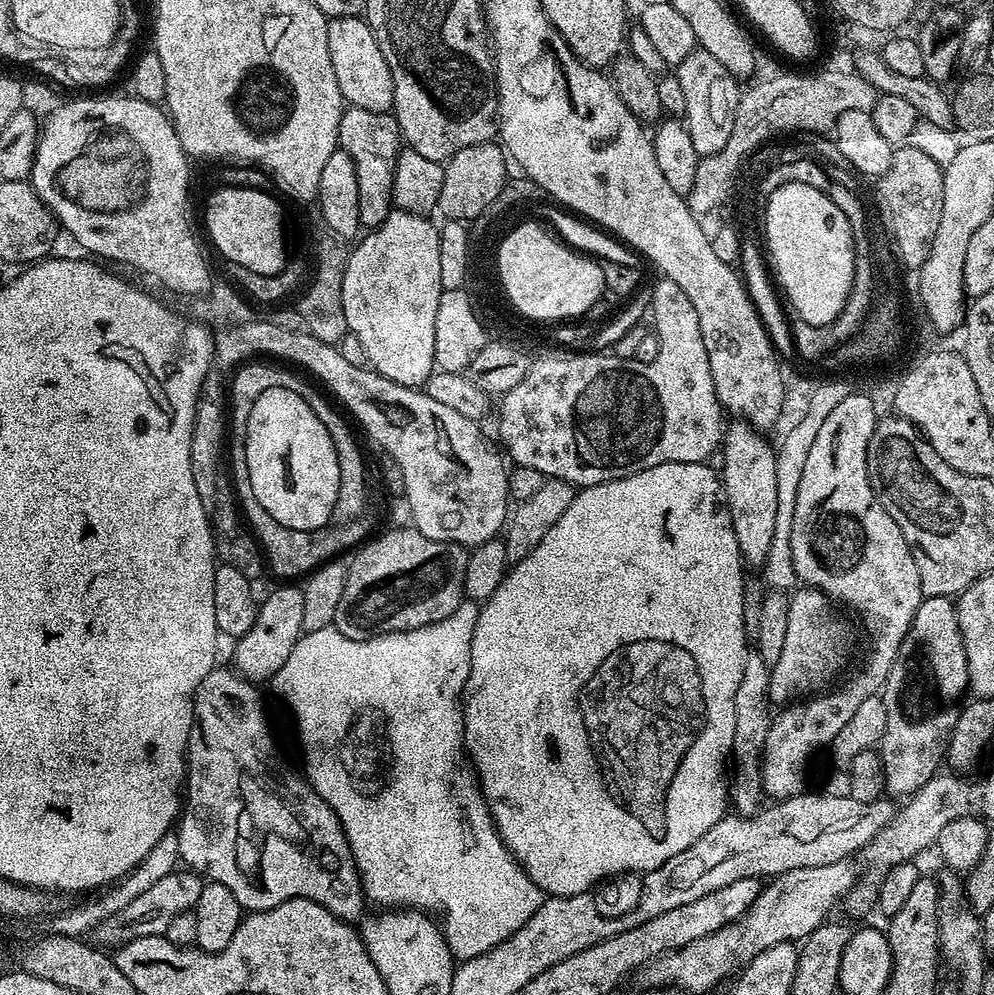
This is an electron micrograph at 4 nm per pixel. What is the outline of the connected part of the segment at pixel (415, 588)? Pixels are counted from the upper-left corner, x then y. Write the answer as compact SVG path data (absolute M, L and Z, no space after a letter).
M415 526L393 527L389 531L382 533L377 540L369 539L348 564L346 590L342 590L334 621L335 628L346 634L346 638L369 640L375 636L385 636L388 632L405 632L430 626L434 622L450 618L450 614L454 614L454 610L458 610L458 606L466 598L464 579L469 549L454 544L451 540L426 538L426 534L419 532Z

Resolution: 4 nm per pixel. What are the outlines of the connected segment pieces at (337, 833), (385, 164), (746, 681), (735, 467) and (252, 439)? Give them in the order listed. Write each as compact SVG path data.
M217 666L210 674L205 675L203 687L200 689L200 711L195 719L204 716L203 722L198 724L198 732L204 738L204 749L200 752L200 769L196 772L196 781L192 784L192 793L188 796L188 805L182 808L182 815L178 820L178 846L180 847L180 860L183 861L191 871L207 878L213 884L226 886L234 898L238 898L241 909L248 912L261 912L267 908L278 906L295 896L301 896L307 900L318 902L318 906L326 906L330 914L334 914L340 920L356 922L356 919L364 912L366 897L360 882L360 874L356 871L356 863L350 850L350 842L344 833L342 822L336 816L335 810L313 790L311 784L303 775L294 773L288 769L284 756L280 753L280 744L272 737L272 724L268 721L268 712L264 709L264 696L259 692L253 681L245 680L239 672L231 667L223 668Z
M345 107L340 125L339 147L350 154L354 170L358 174L358 218L365 229L371 230L386 222L394 210L392 187L396 159L402 150L400 127L395 115L361 108Z
M755 650L749 651L742 674L742 682L738 686L738 694L734 698L736 725L734 726L732 756L734 757L734 772L736 768L736 780L734 776L734 783L730 788L730 800L735 811L746 817L754 816L761 811L762 805L765 803L763 800L766 800L760 765L764 743L770 734L770 726L774 719L774 705L768 696L770 676L770 666L766 662L762 662L762 654Z
M741 420L731 421L724 430L721 441L721 483L725 500L731 511L732 525L741 559L749 566L763 567L773 541L775 515L777 514L777 470L775 449L751 425Z
M279 386L263 391L254 398L250 422L246 426L246 482L254 490L262 512L270 514L274 522L286 526L289 533L303 534L329 527L336 511L340 489L340 463L330 438L330 430L322 426L322 418L298 394Z

